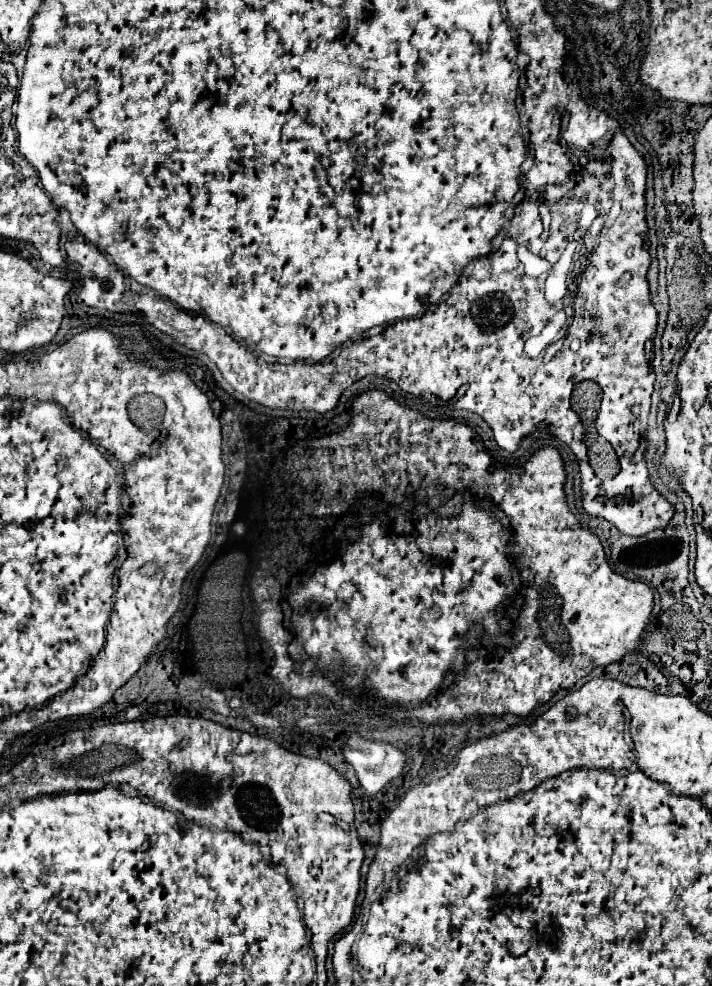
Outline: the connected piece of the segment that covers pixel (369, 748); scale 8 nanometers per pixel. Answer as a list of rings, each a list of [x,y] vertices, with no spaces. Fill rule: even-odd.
[[[356,734],[344,746],[346,760],[354,766],[358,782],[366,794],[380,792],[404,768],[404,752],[382,742],[364,740]]]

